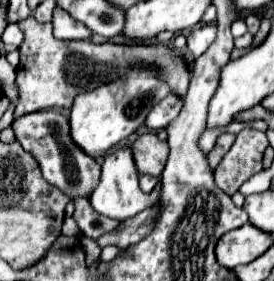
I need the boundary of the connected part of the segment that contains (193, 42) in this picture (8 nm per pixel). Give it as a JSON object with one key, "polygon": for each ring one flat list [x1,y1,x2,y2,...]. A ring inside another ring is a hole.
{"polygon":[[202,25,188,35,188,51,196,59,200,57,216,39,216,25]]}

